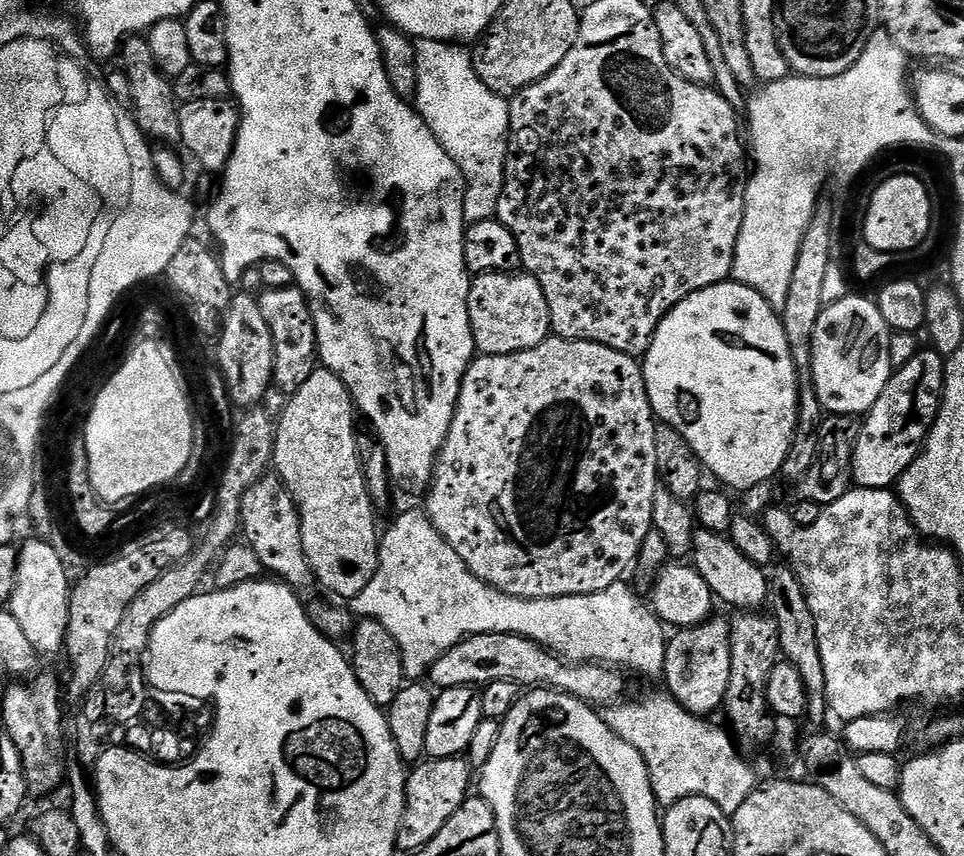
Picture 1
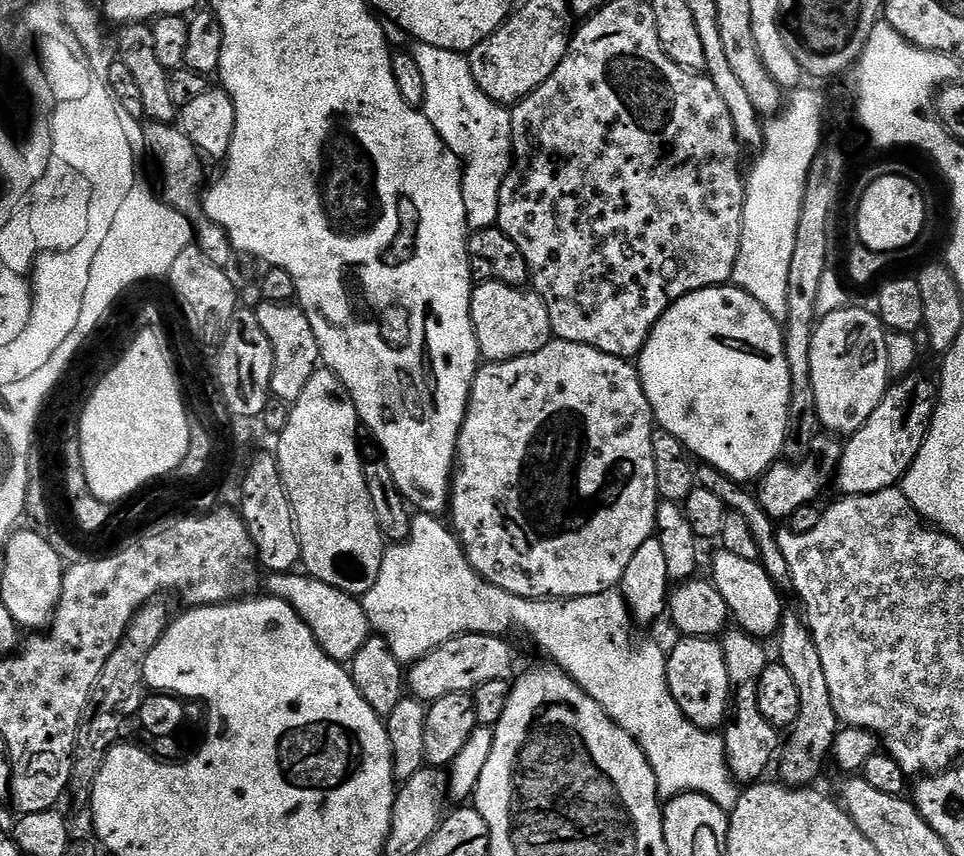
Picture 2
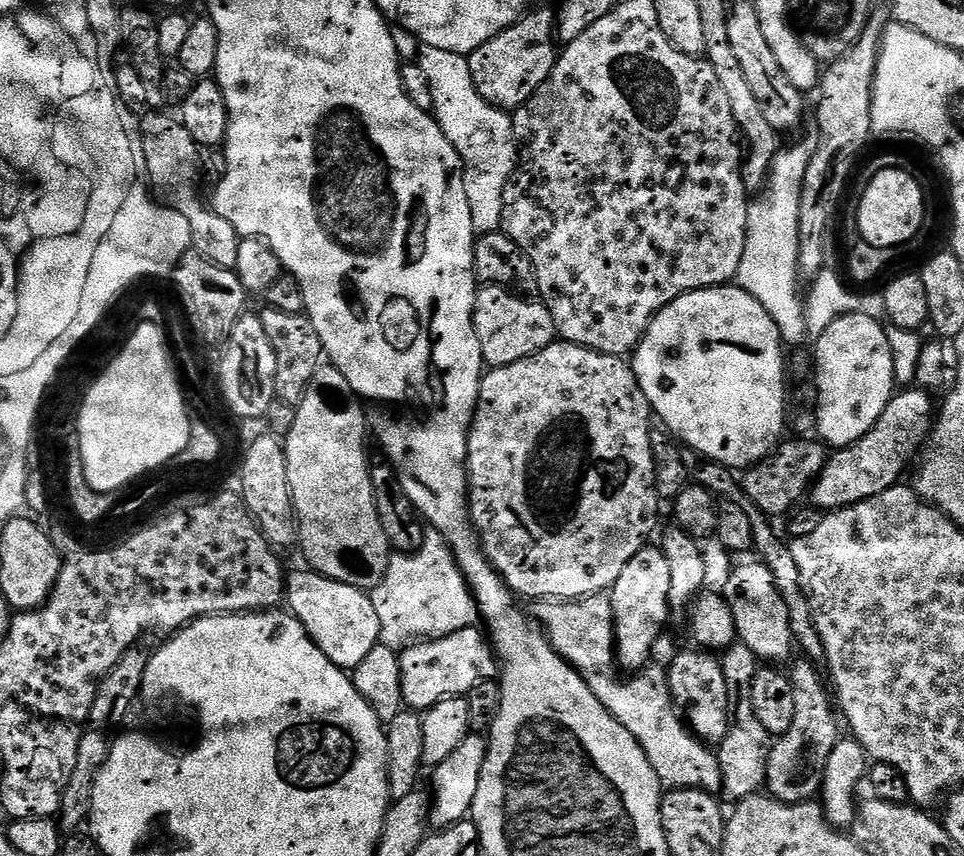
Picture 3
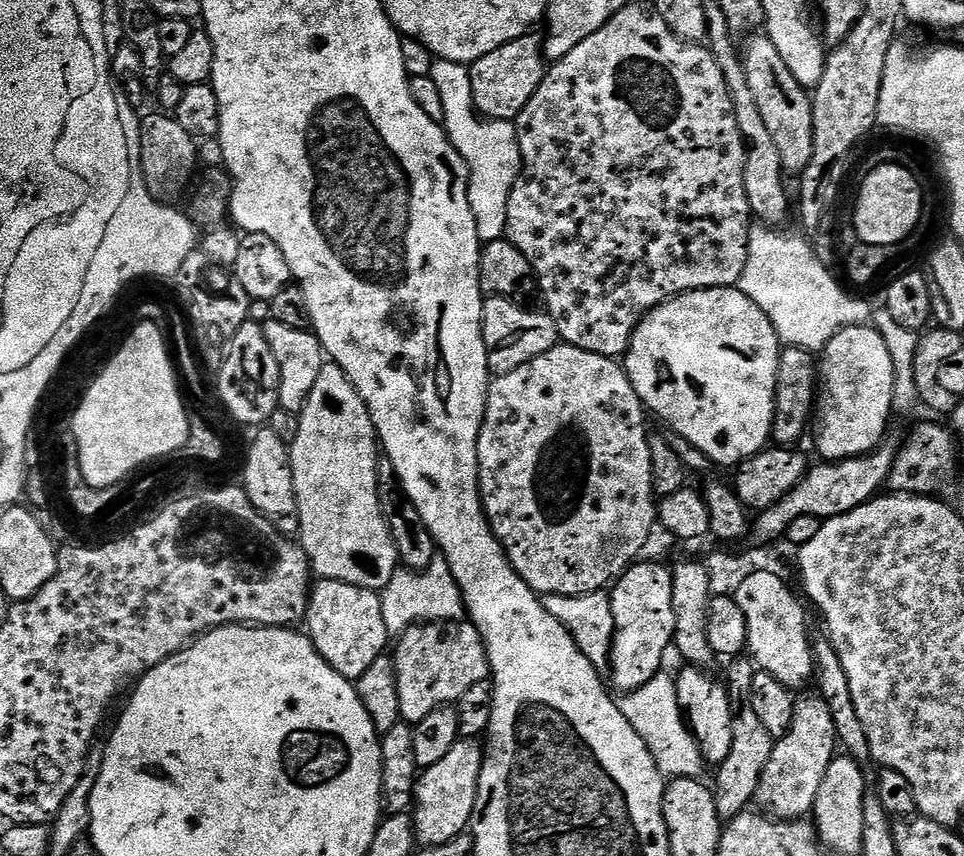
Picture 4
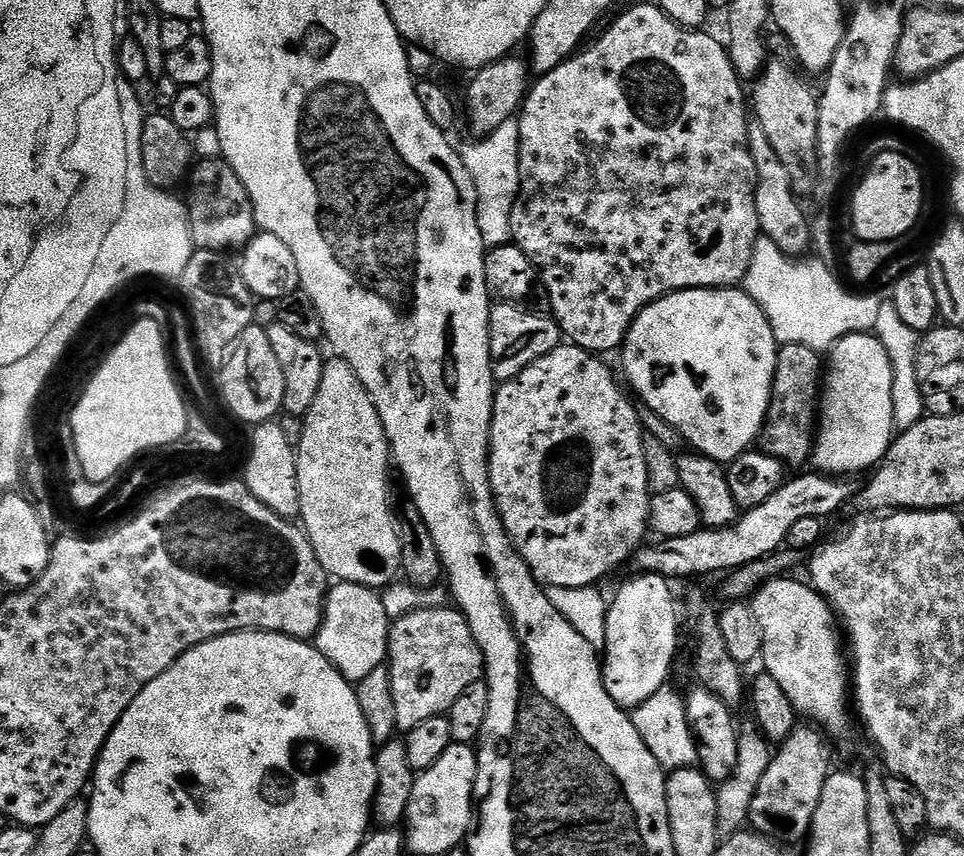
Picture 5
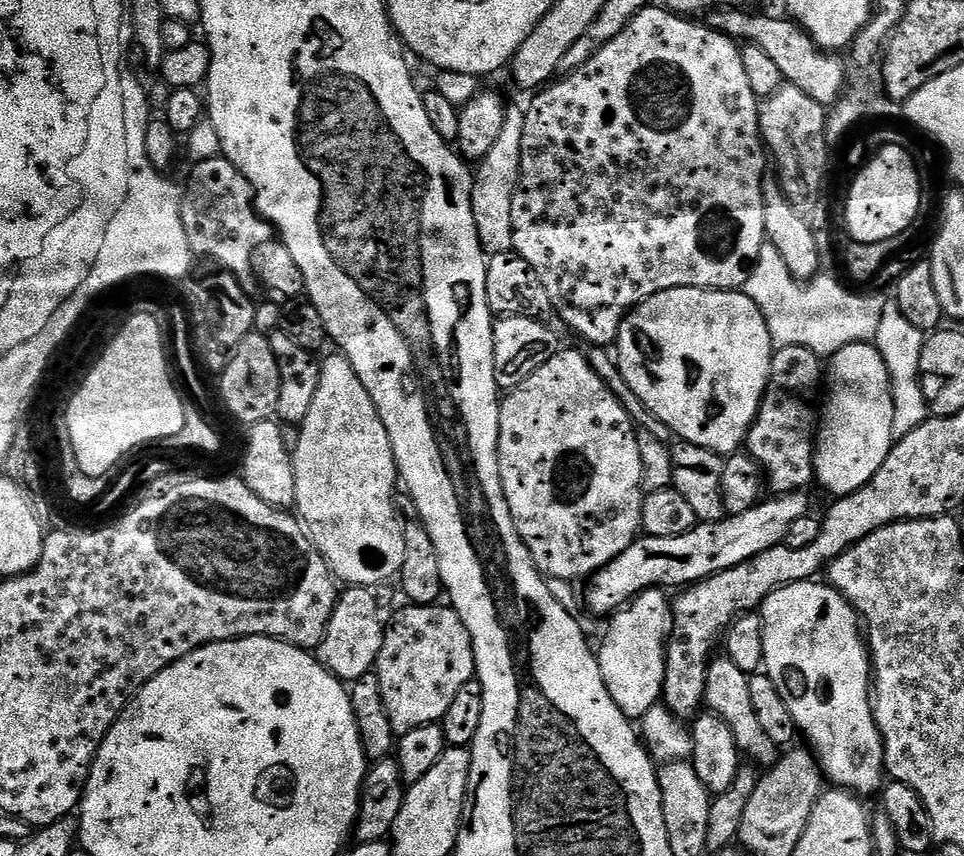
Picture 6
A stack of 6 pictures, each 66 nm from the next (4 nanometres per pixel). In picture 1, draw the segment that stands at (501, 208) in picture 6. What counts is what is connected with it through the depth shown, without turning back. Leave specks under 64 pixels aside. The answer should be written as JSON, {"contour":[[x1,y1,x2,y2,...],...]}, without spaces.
{"contour":[[416,40,415,45,418,90,414,107,464,176,465,221,473,224,493,219,498,198,502,198,508,161,509,101,478,78,467,47,447,40]]}

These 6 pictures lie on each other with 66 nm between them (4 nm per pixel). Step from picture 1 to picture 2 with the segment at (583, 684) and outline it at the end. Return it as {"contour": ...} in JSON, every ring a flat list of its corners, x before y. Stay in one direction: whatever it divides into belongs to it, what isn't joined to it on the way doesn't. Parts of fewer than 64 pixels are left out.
{"contour":[[468,632,465,636,455,636,450,642,430,650,406,672,406,688,417,700,431,702,438,698,446,698,446,694,458,694,459,692,473,693,482,682,491,682,493,678,502,678,511,681,517,675,516,656,512,648,507,644,504,636,487,636,477,632]]}

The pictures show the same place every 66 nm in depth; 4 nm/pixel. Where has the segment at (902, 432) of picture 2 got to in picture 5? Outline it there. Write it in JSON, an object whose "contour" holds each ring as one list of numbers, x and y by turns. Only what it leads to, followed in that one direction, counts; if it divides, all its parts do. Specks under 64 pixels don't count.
{"contour":[[815,470,808,471,793,475,796,477,793,480,791,477,781,488,774,490,774,494,770,494,770,498,766,498,766,502,762,502,762,506,747,509,740,519,735,520,730,526,725,528,701,527,699,532,686,534,686,538,661,539,656,542,660,544,650,545,651,543,649,543,637,551,634,564,637,564,637,569,640,572,659,572,660,575,669,578,675,578,675,576,708,576,711,572,728,572,746,566,755,560,760,560,764,556,772,555,787,545,790,526,795,526,802,518,818,518,819,520,829,518,828,516,834,515,851,496,853,499,854,488,852,492,851,483,853,481,851,479,825,476]]}

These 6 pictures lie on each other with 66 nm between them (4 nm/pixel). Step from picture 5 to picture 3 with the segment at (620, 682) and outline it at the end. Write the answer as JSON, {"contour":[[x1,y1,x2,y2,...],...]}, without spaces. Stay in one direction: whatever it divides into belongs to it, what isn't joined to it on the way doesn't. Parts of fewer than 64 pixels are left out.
{"contour":[[646,546,626,562,618,582,610,589,612,609,616,622,616,659,625,673,635,674,647,667,664,632,664,623,670,620,668,599,670,598,670,565,659,546]]}

